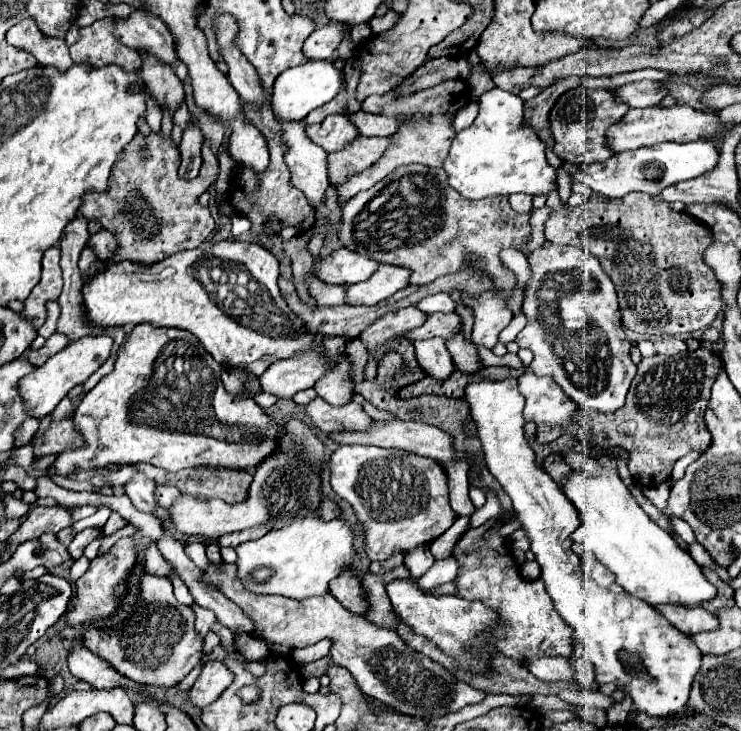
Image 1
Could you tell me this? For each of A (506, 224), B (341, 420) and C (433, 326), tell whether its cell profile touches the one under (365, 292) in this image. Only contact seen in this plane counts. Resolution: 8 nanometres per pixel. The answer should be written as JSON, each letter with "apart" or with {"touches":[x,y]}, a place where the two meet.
{"A":{"touches":[402,266]},"B":"apart","C":"apart"}

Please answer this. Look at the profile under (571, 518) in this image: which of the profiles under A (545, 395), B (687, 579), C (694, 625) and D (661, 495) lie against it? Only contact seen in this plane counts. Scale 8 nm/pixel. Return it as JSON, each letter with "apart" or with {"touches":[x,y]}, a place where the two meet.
{"A":{"touches":[524,400]},"B":{"touches":[575,509]},"C":{"touches":[671,622]},"D":"apart"}

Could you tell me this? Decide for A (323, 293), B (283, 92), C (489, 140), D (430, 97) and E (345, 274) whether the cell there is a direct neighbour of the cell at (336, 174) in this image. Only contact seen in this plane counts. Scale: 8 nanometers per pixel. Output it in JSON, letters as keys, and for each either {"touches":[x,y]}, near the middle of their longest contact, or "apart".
{"A":"apart","B":"apart","C":"apart","D":{"touches":[368,167]},"E":"apart"}

